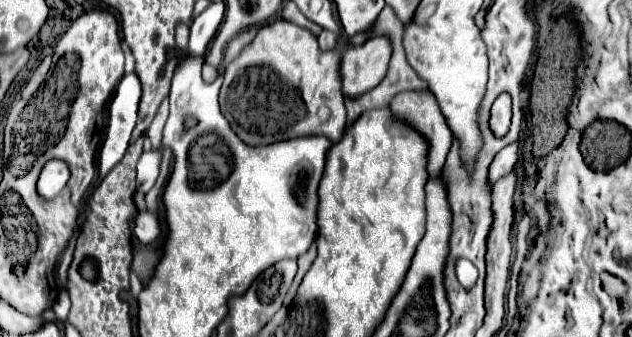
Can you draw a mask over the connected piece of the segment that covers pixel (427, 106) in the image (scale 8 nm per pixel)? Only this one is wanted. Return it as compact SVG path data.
M402 92L392 104L390 112L394 118L404 120L408 126L418 130L428 142L428 176L436 178L444 166L446 154L452 144L452 132L432 92Z

